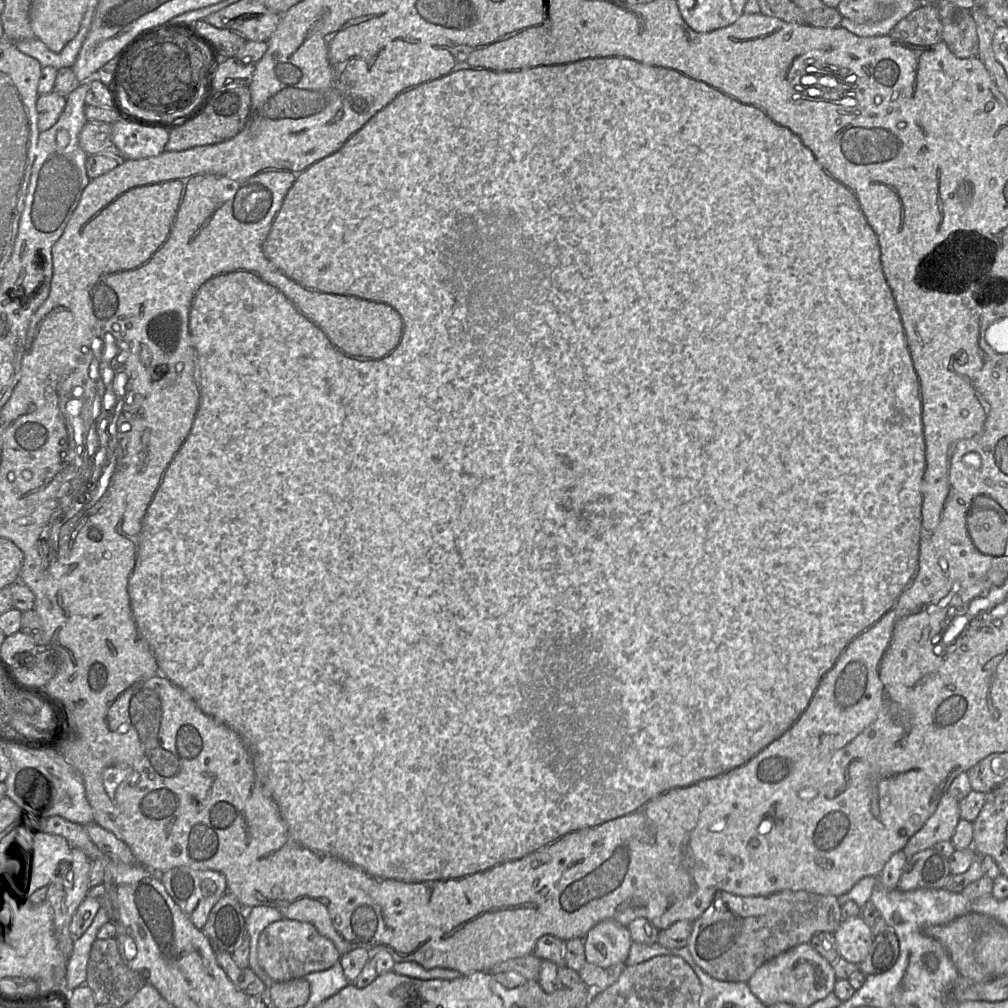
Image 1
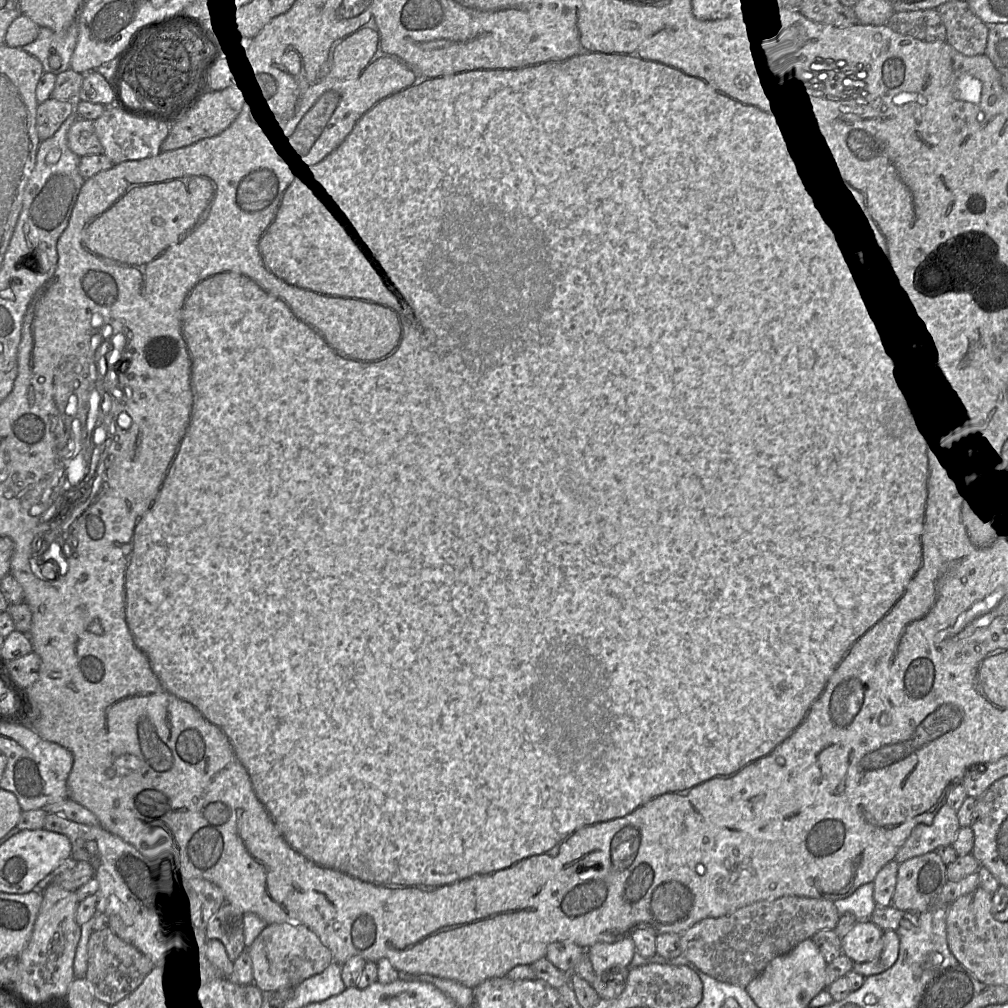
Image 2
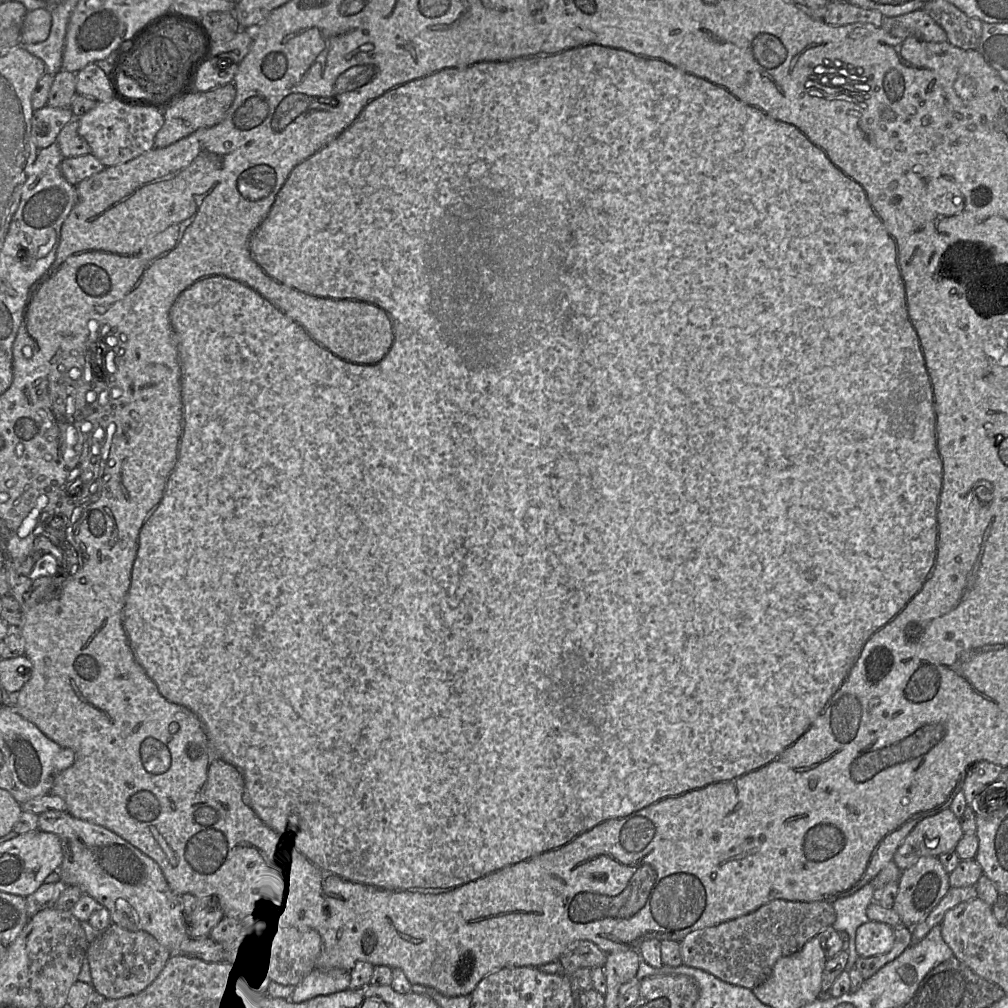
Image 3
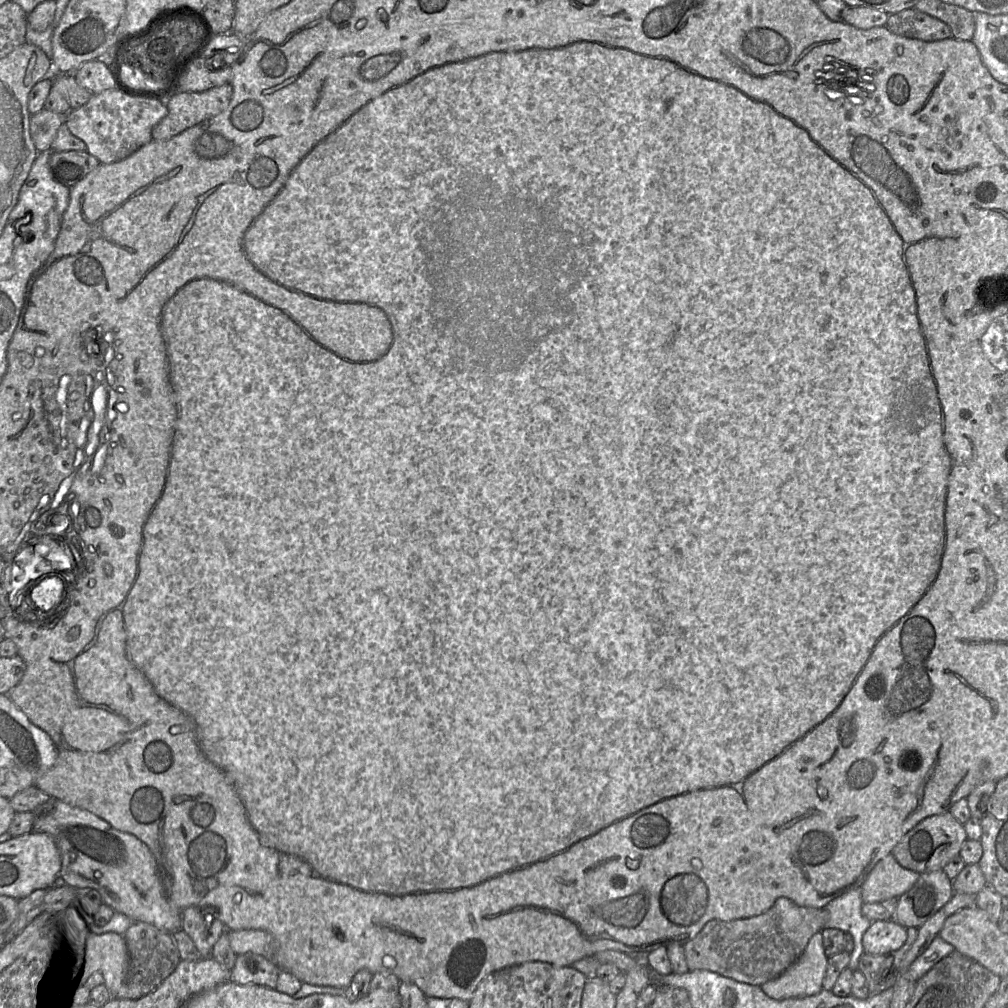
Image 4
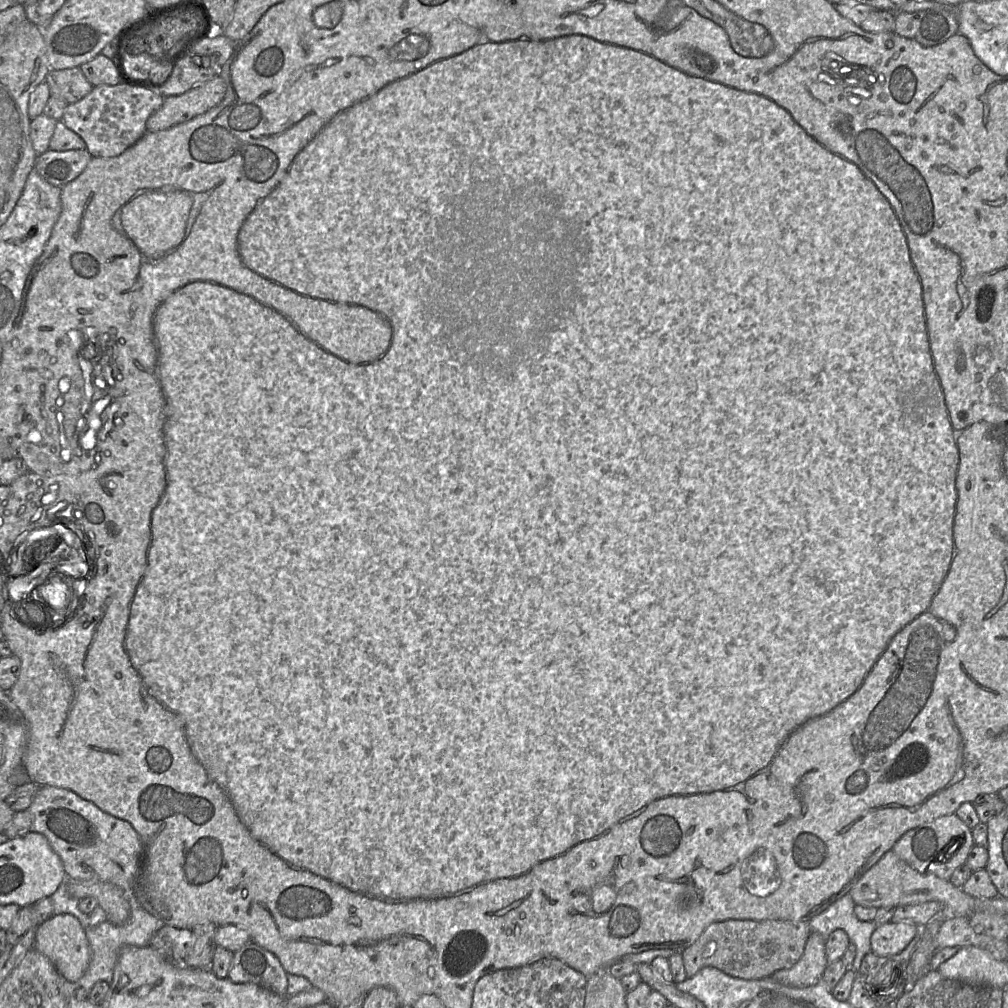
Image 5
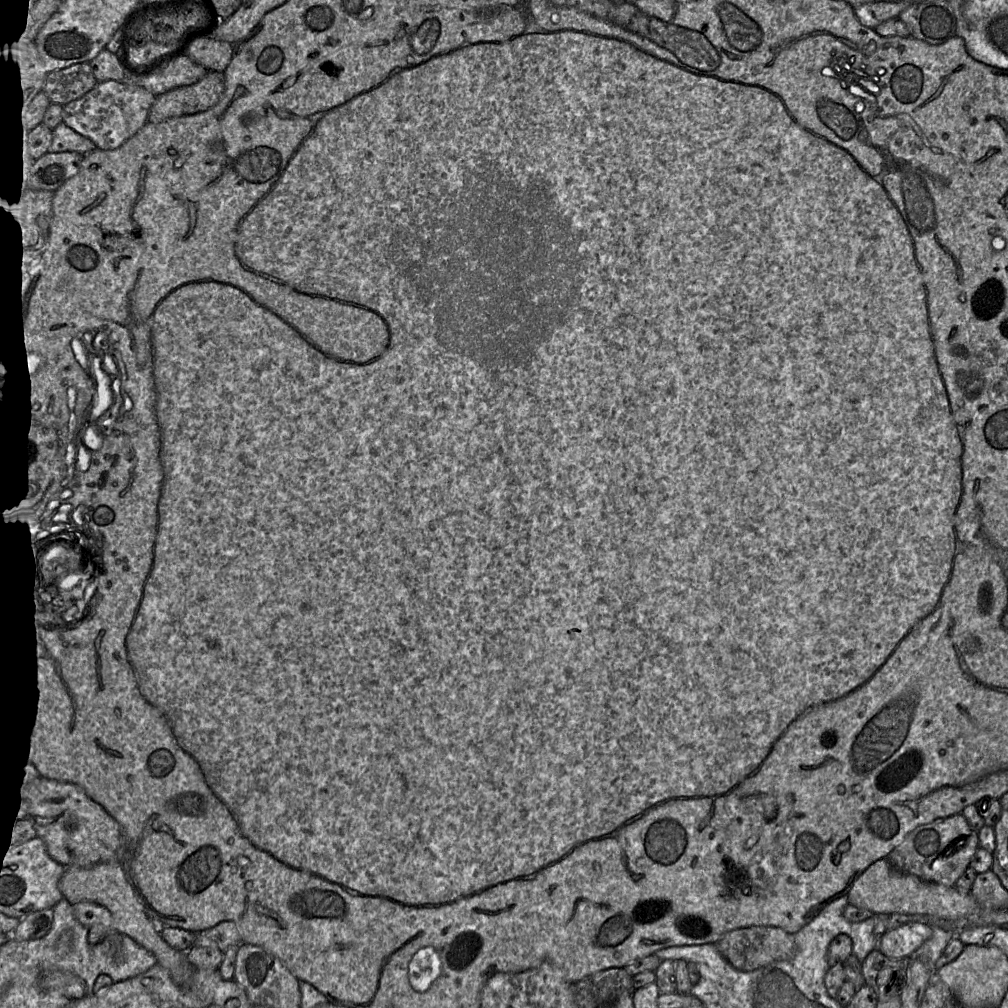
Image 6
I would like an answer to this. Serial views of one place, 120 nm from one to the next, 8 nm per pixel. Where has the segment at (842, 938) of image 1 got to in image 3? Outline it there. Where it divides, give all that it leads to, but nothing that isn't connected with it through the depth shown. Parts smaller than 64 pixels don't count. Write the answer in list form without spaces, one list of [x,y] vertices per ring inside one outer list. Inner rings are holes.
[[[868,921],[857,928],[855,946],[860,957],[888,953],[895,941],[894,928],[881,922]]]

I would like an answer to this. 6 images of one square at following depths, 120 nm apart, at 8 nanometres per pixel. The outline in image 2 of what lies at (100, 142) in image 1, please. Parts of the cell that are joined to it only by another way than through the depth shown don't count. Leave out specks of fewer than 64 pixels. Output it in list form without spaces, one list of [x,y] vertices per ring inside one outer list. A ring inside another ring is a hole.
[[[78,118],[67,133],[68,147],[79,157],[102,154],[103,147],[91,120]]]

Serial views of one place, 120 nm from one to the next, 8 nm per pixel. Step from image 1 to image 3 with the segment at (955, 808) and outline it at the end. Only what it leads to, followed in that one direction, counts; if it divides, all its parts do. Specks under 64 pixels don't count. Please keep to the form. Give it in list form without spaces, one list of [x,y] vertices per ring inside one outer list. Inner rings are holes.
[[[945,809],[920,821],[899,846],[893,861],[901,871],[906,870],[921,857],[938,857],[955,850],[963,834],[960,819]]]

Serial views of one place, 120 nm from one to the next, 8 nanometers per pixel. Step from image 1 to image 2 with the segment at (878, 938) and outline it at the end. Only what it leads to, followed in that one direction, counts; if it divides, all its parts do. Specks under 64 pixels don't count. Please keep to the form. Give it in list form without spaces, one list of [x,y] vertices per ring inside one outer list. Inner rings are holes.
[[[896,931],[883,932],[882,948],[879,954],[871,961],[854,963],[853,970],[864,977],[880,974],[894,965],[900,949],[900,940]]]

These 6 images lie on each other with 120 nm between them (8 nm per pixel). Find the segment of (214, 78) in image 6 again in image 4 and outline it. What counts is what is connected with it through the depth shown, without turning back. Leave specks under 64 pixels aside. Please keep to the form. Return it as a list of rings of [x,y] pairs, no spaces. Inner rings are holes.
[[[231,84],[213,87],[203,92],[167,94],[168,114],[152,129],[152,138],[165,141],[225,111],[231,101]]]

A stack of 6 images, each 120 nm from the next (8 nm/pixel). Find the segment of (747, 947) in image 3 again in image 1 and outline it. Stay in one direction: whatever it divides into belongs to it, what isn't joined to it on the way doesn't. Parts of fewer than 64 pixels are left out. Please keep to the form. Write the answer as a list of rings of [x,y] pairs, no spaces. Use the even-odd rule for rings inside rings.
[[[784,890],[769,896],[739,896],[718,892],[709,909],[693,922],[687,947],[695,963],[711,977],[721,981],[748,982],[764,963],[800,944],[809,943],[817,933],[834,933],[840,923],[841,906],[836,896],[804,890]]]

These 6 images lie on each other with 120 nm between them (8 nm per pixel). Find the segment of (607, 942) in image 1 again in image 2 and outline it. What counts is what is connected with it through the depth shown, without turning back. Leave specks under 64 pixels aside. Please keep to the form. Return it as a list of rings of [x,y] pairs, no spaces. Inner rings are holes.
[[[628,936],[614,943],[595,943],[585,951],[596,975],[600,975],[613,967],[627,967],[636,949]]]

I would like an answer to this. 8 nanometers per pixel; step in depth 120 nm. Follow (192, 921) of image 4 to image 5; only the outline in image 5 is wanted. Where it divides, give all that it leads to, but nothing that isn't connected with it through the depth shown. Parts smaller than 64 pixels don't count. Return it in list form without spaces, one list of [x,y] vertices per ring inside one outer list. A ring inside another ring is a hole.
[[[208,923],[195,926],[192,932],[195,942],[192,950],[183,960],[183,965],[190,968],[209,969],[214,955],[214,934],[218,926]]]

